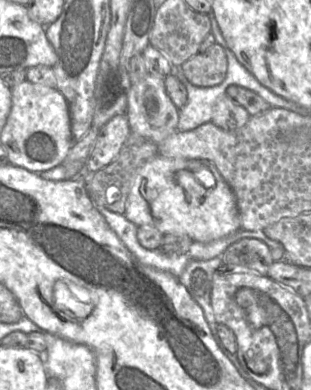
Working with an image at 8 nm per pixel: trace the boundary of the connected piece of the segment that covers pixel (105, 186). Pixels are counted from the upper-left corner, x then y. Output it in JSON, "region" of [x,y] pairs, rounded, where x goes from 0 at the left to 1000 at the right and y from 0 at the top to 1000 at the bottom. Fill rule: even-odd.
{"region":[[[421,338],[357,418],[302,444],[270,444],[273,482],[305,528],[328,528],[370,546],[399,549],[437,438],[505,397],[505,369],[469,351]]]}

